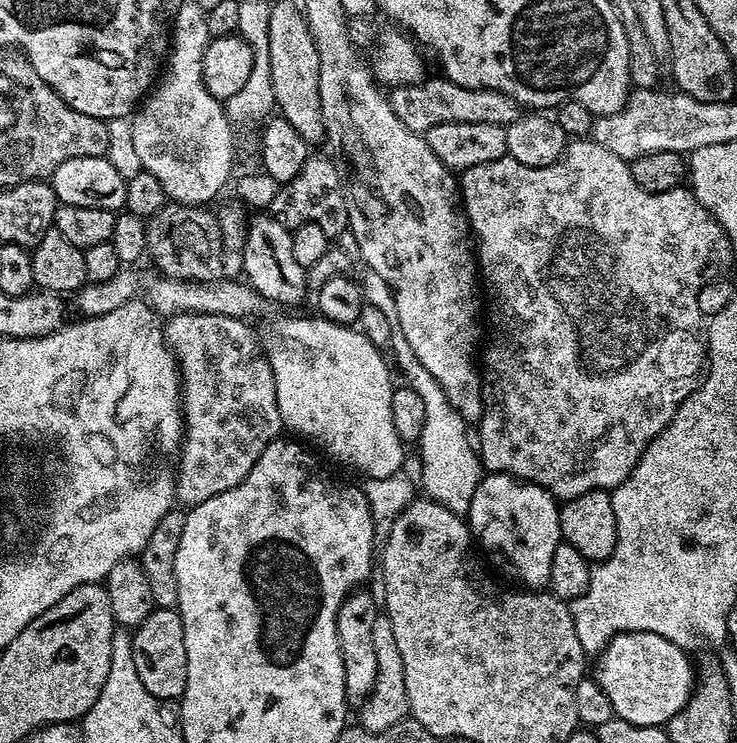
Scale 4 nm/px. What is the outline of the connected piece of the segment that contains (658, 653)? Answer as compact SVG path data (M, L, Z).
M622 632L616 635L604 651L595 657L596 672L594 679L610 698L613 713L626 722L634 722L638 726L664 726L692 696L694 687L694 664L688 661L689 653L674 642L649 632Z

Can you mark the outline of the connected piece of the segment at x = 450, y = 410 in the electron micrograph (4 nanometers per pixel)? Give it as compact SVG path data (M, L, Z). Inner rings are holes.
M393 331L390 352L396 355L396 364L404 375L403 383L421 396L426 409L426 426L422 426L418 441L418 455L421 460L419 487L424 487L423 495L427 499L446 506L452 512L467 513L470 498L474 498L474 490L478 490L482 479L482 461L473 441L472 444L468 441L469 425L460 417L458 410L450 406L442 386L434 382L430 370L426 370L426 366L418 362L418 354L410 350L406 334Z

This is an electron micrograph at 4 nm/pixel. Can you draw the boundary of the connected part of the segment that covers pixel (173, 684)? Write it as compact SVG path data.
M153 607L152 612L131 633L134 670L142 678L142 686L165 702L176 702L183 697L188 677L186 638L182 618L176 608Z

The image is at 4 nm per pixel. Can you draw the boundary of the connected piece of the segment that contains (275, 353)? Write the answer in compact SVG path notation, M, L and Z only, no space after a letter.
M302 316L300 318L284 318L281 321L272 320L265 326L264 333L261 331L258 336L262 345L262 355L270 362L270 370L274 374L274 386L278 398L281 425L287 431L289 428L290 431L297 432L297 434L292 433L297 437L305 436L305 438L300 438L307 441L309 445L317 444L330 459L337 460L338 463L345 464L346 467L353 468L356 472L365 472L363 475L367 479L386 478L399 473L405 464L406 445L404 441L398 438L398 430L394 430L394 418L390 415L390 398L392 397L394 381L392 381L391 374L388 373L388 364L384 361L385 353L374 347L355 327L347 324L335 324L323 318L315 319L311 320L308 316Z

